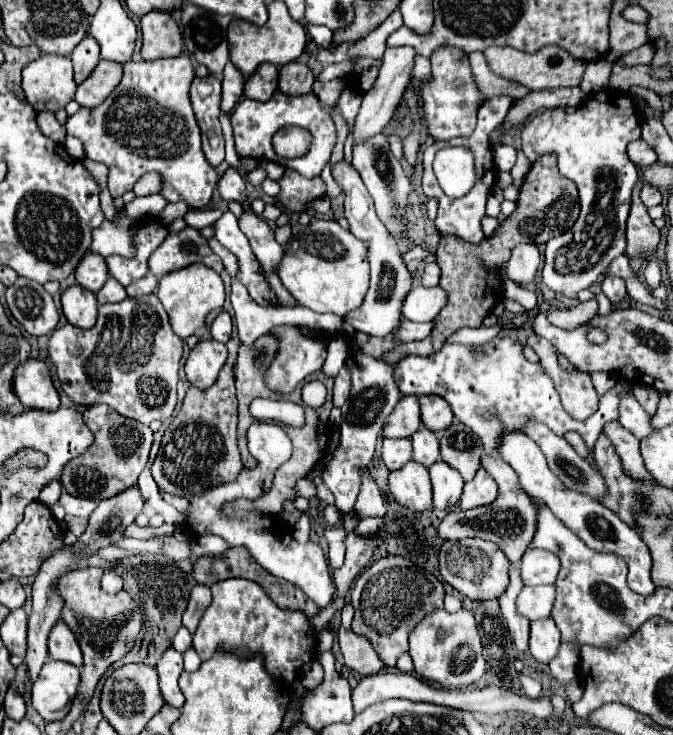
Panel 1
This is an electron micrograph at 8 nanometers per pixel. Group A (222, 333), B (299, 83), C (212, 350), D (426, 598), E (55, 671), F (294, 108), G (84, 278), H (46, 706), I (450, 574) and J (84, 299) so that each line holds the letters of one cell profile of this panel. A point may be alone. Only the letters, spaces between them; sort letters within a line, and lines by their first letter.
A
B
C
D
E H
F
G
I
J

